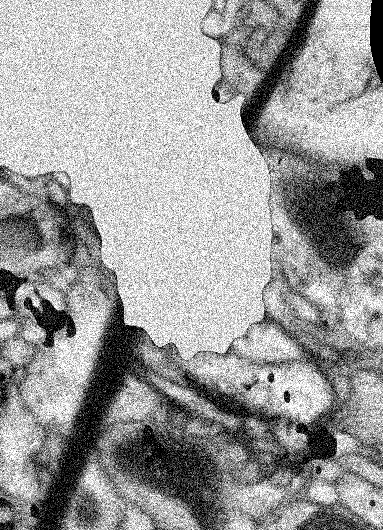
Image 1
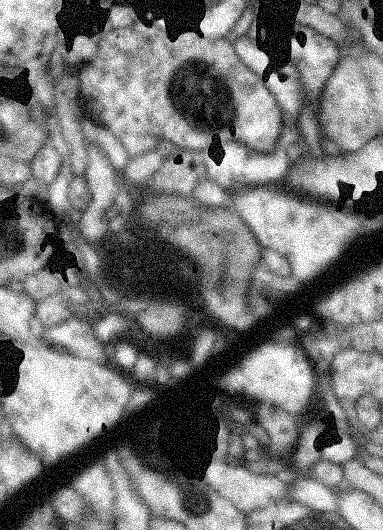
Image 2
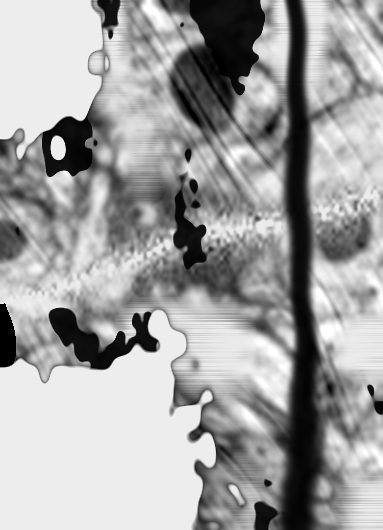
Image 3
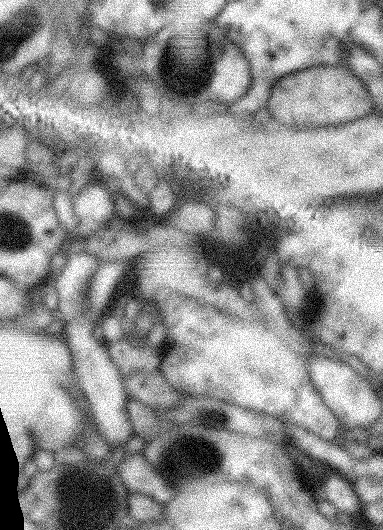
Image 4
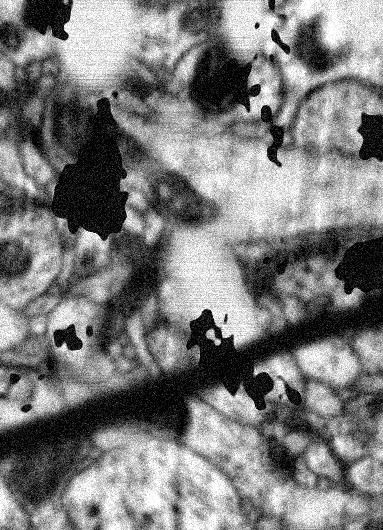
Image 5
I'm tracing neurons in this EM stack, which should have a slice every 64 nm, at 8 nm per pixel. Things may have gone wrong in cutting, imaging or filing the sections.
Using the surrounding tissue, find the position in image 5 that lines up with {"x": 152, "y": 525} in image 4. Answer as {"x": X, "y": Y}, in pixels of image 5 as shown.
{"x": 119, "y": 457}

